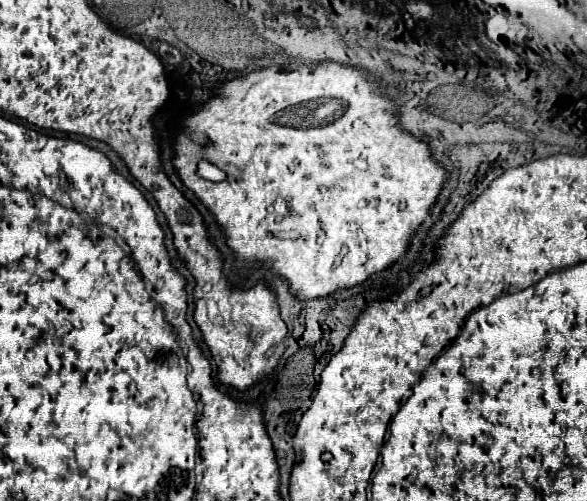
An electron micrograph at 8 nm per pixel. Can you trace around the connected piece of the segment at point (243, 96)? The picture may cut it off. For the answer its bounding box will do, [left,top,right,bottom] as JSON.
[173,60,447,299]

